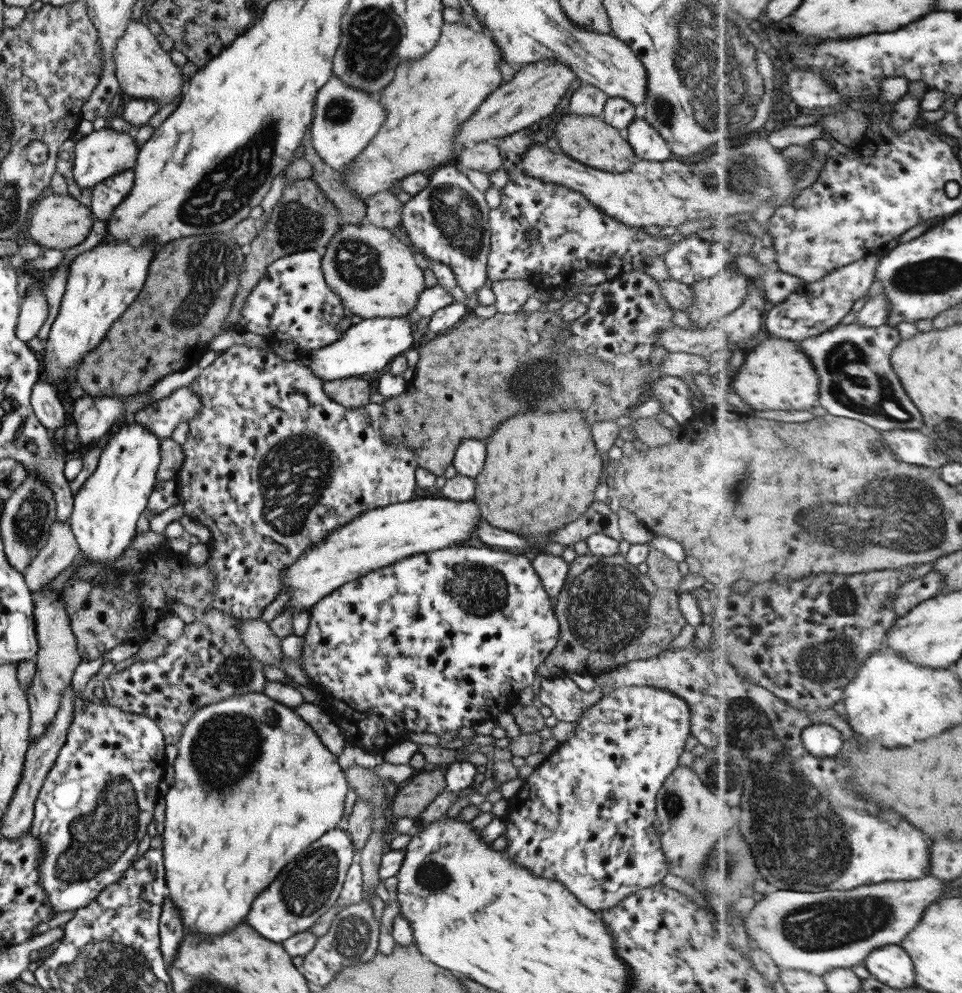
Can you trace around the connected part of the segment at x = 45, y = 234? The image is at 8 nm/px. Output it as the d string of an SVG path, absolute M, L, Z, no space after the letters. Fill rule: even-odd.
M53 193L34 203L33 214L25 228L36 245L43 249L65 252L66 249L85 240L94 218L91 216L90 210L81 205L78 199L69 194Z

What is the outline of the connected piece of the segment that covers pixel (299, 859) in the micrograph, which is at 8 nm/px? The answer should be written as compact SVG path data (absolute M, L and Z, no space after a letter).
M337 827L323 833L307 848L300 850L294 859L289 859L271 884L255 896L249 905L245 923L269 942L281 944L285 939L308 928L338 897L347 869L355 862L353 847L346 831Z

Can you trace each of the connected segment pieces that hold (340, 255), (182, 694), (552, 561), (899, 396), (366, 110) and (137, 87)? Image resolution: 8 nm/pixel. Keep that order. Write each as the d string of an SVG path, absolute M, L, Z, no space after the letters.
M341 224L340 229L325 246L320 264L327 286L337 293L341 304L349 315L356 314L362 319L375 317L400 317L413 310L423 287L423 264L411 253L408 245L392 235L391 230L377 228L372 224Z
M210 608L197 613L192 623L181 624L183 632L172 643L168 643L163 656L137 661L121 671L112 671L102 681L104 697L101 703L114 706L123 712L142 714L153 719L162 734L164 744L176 745L183 732L182 728L191 715L201 707L225 700L233 695L248 692L262 692L267 682L263 677L262 664L247 650L238 636L238 622L235 617L223 611Z
M545 552L536 555L530 563L541 581L543 591L553 601L565 586L568 564L560 556Z
M857 322L839 323L819 336L798 341L800 347L812 358L820 374L819 405L828 412L828 416L852 418L881 431L925 430L926 424L923 414L913 404L913 400L907 396L907 392L901 384L902 380L892 365L892 352L900 345L901 341L899 330L896 327L889 325L863 326Z
M333 74L317 90L306 139L329 168L341 174L354 164L354 160L360 156L385 121L385 110L379 103L380 92L368 93L357 87L347 86Z
M130 19L123 36L113 48L114 75L121 92L135 99L153 99L161 105L175 100L175 96L181 96L185 84L171 55L161 50L155 37L140 20Z

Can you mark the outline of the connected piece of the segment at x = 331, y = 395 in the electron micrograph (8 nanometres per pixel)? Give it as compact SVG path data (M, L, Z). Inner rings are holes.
M360 377L336 378L322 381L321 388L325 396L333 402L345 408L355 408L369 402L373 382L367 382Z

